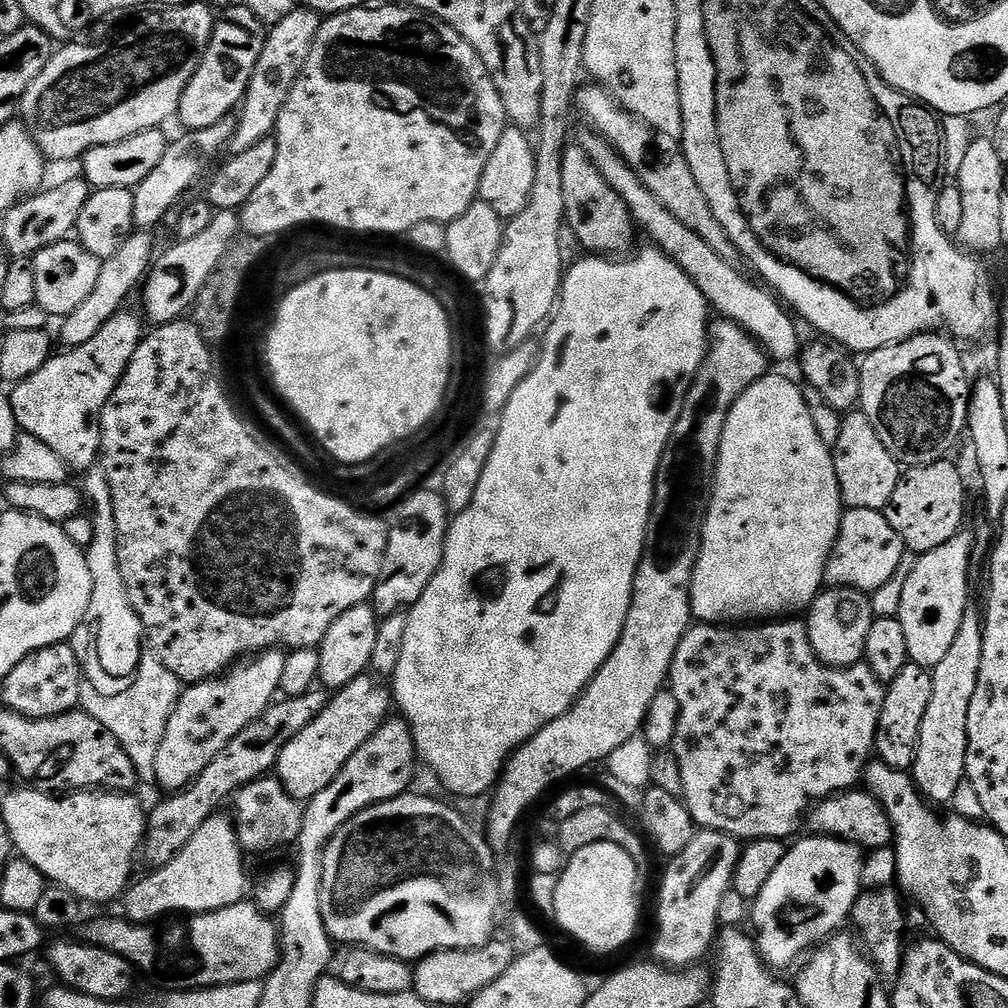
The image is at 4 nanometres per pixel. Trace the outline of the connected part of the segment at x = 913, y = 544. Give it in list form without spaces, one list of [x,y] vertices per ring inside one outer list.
[[[945,458],[930,466],[918,466],[907,469],[901,475],[894,494],[890,494],[890,502],[883,509],[884,517],[894,526],[894,534],[902,538],[905,549],[912,554],[923,554],[930,550],[938,550],[945,542],[950,542],[965,527],[964,524],[964,476]]]

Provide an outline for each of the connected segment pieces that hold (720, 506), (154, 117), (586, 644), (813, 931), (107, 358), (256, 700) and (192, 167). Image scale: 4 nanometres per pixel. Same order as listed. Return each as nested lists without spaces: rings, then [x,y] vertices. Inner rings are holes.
[[[769,374],[763,376],[754,386],[750,386],[732,403],[730,414],[722,430],[721,446],[717,454],[715,476],[712,477],[710,499],[704,514],[703,527],[699,529],[699,552],[696,553],[696,565],[692,571],[692,614],[699,623],[717,626],[744,626],[749,622],[775,622],[781,618],[792,618],[812,607],[825,587],[824,571],[826,562],[840,537],[840,518],[842,501],[838,474],[834,470],[832,449],[827,448],[818,438],[818,429],[806,410],[806,398],[800,393],[801,385],[787,380],[784,376]]]
[[[207,3],[204,4],[180,4],[177,8],[164,8],[161,12],[148,10],[141,15],[144,17],[125,36],[120,36],[117,40],[110,41],[109,44],[76,44],[77,42],[72,42],[61,47],[64,48],[61,52],[60,49],[53,51],[52,56],[42,70],[42,74],[38,74],[38,78],[34,78],[34,82],[30,82],[30,86],[18,100],[19,115],[21,117],[24,115],[22,123],[32,135],[32,141],[40,147],[40,151],[44,153],[45,157],[49,161],[73,160],[73,162],[76,162],[83,158],[94,146],[106,146],[114,142],[122,142],[139,132],[145,132],[151,128],[159,129],[164,126],[160,124],[166,123],[171,116],[173,119],[180,111],[182,94],[186,90],[194,70],[198,70],[200,60],[203,58],[206,46],[212,37],[212,28],[216,25],[217,17],[214,15],[213,9]]]
[[[645,246],[641,250],[640,256],[631,256],[629,255],[627,258],[605,258],[600,254],[588,254],[585,255],[585,260],[578,261],[573,268],[571,265],[565,271],[560,285],[558,307],[553,311],[546,327],[543,329],[543,332],[545,331],[544,345],[542,343],[539,345],[536,366],[532,369],[531,374],[514,390],[514,394],[510,398],[510,402],[504,407],[504,411],[499,413],[500,429],[494,432],[490,462],[486,462],[486,470],[482,470],[482,478],[474,490],[474,498],[470,502],[470,506],[466,506],[466,510],[457,512],[451,517],[448,525],[448,537],[444,547],[442,566],[438,570],[438,574],[434,574],[430,586],[426,586],[426,594],[422,594],[422,598],[418,598],[418,602],[407,609],[408,621],[406,622],[406,638],[402,642],[402,658],[398,658],[398,670],[390,678],[390,691],[399,715],[403,716],[404,721],[410,726],[412,737],[416,743],[417,757],[423,763],[425,760],[432,767],[433,774],[456,796],[480,796],[483,792],[488,794],[493,791],[494,785],[500,779],[500,773],[504,765],[507,764],[509,756],[516,749],[522,747],[530,738],[534,738],[534,734],[538,734],[538,730],[542,730],[542,726],[554,722],[554,718],[558,718],[562,714],[566,714],[566,710],[570,710],[570,706],[578,699],[587,684],[591,682],[594,674],[598,674],[598,670],[606,662],[606,658],[610,658],[610,654],[622,634],[622,626],[626,622],[626,614],[632,601],[634,578],[638,570],[638,562],[642,558],[642,550],[644,549],[646,534],[648,533],[648,523],[651,518],[652,504],[655,502],[656,471],[660,465],[662,454],[668,445],[670,434],[680,417],[680,411],[684,405],[686,394],[690,390],[690,386],[694,382],[694,378],[704,361],[704,353],[708,350],[708,329],[710,327],[710,319],[708,320],[710,309],[702,298],[698,286],[694,286],[694,282],[690,282],[687,274],[670,257],[651,246]]]
[[[812,834],[807,838],[809,840],[800,840],[785,851],[782,862],[778,862],[774,874],[770,874],[766,886],[762,886],[762,894],[750,904],[750,924],[756,927],[754,939],[760,957],[765,965],[776,970],[796,959],[799,961],[809,950],[839,933],[851,917],[854,902],[862,891],[862,856],[856,845],[831,836]]]
[[[121,310],[114,318],[110,318],[110,322],[106,322],[106,326],[102,326],[102,330],[98,330],[98,334],[94,334],[94,338],[90,338],[90,342],[82,342],[82,346],[61,351],[61,356],[49,356],[38,374],[30,374],[30,378],[11,389],[10,399],[17,425],[27,435],[50,446],[50,450],[54,450],[54,454],[58,454],[58,458],[62,458],[62,462],[66,462],[69,469],[91,469],[100,455],[100,412],[118,386],[130,358],[134,358],[134,350],[138,350],[145,335],[146,327],[144,328],[135,314]]]
[[[280,650],[262,652],[237,663],[229,668],[225,675],[218,676],[215,680],[189,684],[181,691],[178,702],[166,722],[166,734],[162,734],[162,742],[158,746],[158,758],[154,761],[156,784],[164,787],[165,793],[178,793],[194,778],[198,778],[198,774],[202,774],[202,770],[206,770],[206,766],[210,766],[210,762],[214,762],[214,758],[218,758],[218,754],[226,750],[226,742],[230,742],[230,738],[246,730],[250,722],[257,720],[274,703],[280,692],[284,658],[285,653]]]
[[[219,120],[214,126],[203,128],[200,132],[185,131],[185,136],[178,137],[173,144],[171,141],[165,147],[158,166],[154,166],[154,170],[150,170],[146,178],[142,178],[142,182],[132,193],[131,223],[140,230],[152,230],[155,229],[155,224],[162,223],[167,218],[168,211],[183,198],[200,175],[202,178],[209,171],[210,165],[217,159],[215,156],[231,145],[232,130],[233,125],[228,120]]]

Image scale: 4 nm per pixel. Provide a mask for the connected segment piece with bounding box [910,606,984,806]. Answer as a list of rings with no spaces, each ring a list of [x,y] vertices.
[[[969,606],[964,611],[962,626],[958,626],[958,635],[946,658],[942,658],[942,662],[931,669],[930,706],[926,706],[926,718],[922,718],[920,744],[916,748],[916,761],[912,764],[910,775],[920,789],[920,795],[933,805],[951,805],[958,786],[966,778],[966,718],[970,718],[970,701],[974,699],[974,690],[978,686],[978,670],[982,670],[983,645],[984,622],[981,609],[979,612],[976,606]]]

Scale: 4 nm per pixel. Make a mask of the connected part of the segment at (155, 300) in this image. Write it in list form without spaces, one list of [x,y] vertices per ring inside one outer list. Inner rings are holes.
[[[217,211],[213,215],[210,226],[206,226],[206,230],[202,230],[202,234],[197,234],[195,238],[189,240],[181,240],[173,243],[173,248],[168,248],[164,253],[155,257],[154,263],[142,284],[144,290],[144,312],[153,321],[153,325],[170,324],[174,320],[181,319],[195,304],[198,294],[202,290],[202,286],[210,278],[210,274],[218,266],[218,262],[224,255],[228,253],[228,249],[237,243],[238,235],[242,225],[239,215],[236,212]]]

